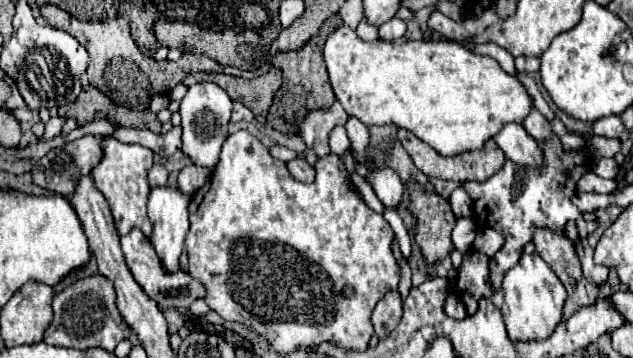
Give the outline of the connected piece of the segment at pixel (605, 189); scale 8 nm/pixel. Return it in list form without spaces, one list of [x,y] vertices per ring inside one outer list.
[[[588,171],[584,177],[580,177],[576,187],[578,187],[578,191],[588,191],[588,193],[612,193],[616,189],[616,181],[602,179],[602,177],[594,175],[592,171]]]

